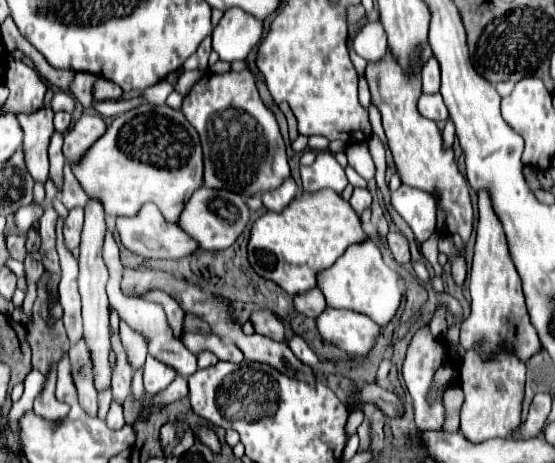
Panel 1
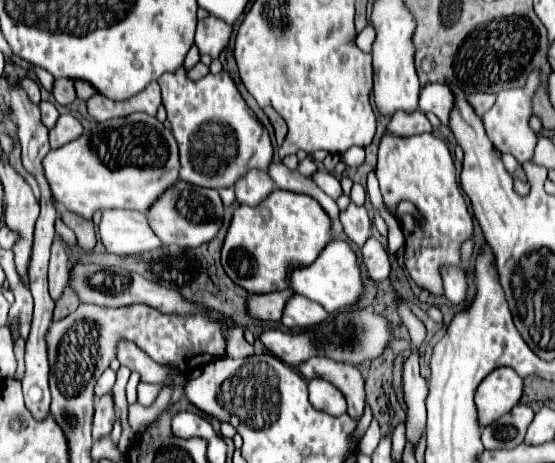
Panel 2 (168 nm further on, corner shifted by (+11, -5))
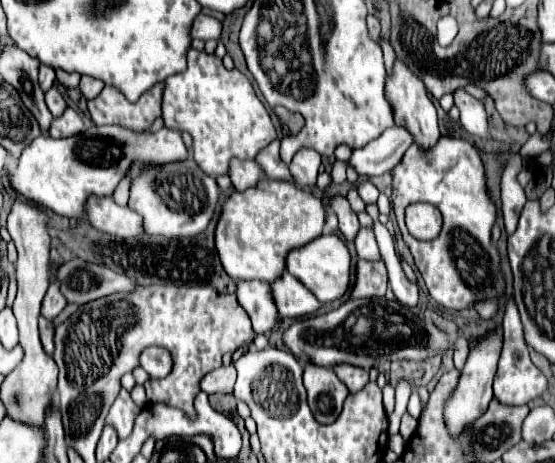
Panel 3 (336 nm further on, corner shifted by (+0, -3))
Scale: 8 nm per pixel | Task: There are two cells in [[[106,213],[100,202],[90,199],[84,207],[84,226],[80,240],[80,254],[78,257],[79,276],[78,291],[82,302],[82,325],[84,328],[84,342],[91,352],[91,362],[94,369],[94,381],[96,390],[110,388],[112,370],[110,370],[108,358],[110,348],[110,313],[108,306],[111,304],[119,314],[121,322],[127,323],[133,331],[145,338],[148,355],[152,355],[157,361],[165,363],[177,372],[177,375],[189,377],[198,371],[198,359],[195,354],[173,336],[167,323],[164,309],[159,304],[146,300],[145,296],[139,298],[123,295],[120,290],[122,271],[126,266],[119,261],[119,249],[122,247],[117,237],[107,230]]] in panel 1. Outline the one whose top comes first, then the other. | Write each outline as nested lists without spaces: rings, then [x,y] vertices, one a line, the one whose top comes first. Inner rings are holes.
[[[90,199],[87,206],[84,207],[84,226],[80,240],[80,254],[78,257],[79,276],[78,291],[82,302],[82,325],[84,328],[84,342],[88,345],[88,351],[91,352],[91,362],[94,369],[94,381],[96,390],[110,388],[112,381],[112,370],[110,370],[108,358],[110,348],[110,313],[108,306],[108,296],[106,285],[109,277],[106,263],[103,262],[102,250],[104,237],[107,230],[105,217],[106,213],[100,202]]]
[[[106,230],[104,237],[104,244],[102,250],[103,262],[106,263],[109,277],[106,285],[106,293],[109,303],[114,307],[115,311],[119,314],[121,322],[127,323],[127,326],[131,327],[133,331],[139,333],[145,338],[147,343],[148,355],[152,355],[157,361],[165,363],[168,367],[171,367],[177,372],[177,375],[183,377],[189,377],[194,375],[195,371],[198,371],[198,359],[195,354],[181,342],[173,336],[173,333],[167,323],[167,318],[164,313],[164,309],[159,304],[146,300],[145,296],[139,298],[123,295],[120,290],[120,283],[122,280],[122,271],[126,266],[125,263],[121,264],[119,261],[119,249],[122,251],[122,247],[117,241],[117,237],[111,234],[111,231]]]

